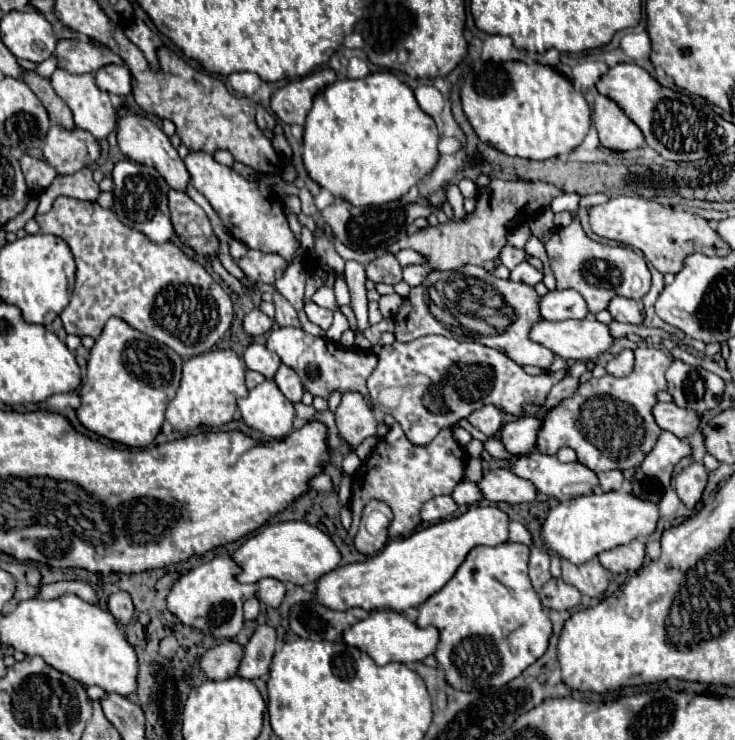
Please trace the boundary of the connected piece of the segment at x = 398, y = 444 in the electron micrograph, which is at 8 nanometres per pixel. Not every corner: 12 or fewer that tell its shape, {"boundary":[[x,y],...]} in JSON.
{"boundary":[[393,423],[353,475],[349,537],[369,499],[393,511],[389,539],[463,479],[451,429],[411,445]]}

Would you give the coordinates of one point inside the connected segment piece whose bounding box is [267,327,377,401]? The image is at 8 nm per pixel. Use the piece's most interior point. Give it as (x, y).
(323, 366)

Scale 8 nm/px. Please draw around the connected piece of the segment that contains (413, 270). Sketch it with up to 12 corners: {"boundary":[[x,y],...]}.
{"boundary":[[421,265],[403,267],[403,279],[417,287],[429,275]]}

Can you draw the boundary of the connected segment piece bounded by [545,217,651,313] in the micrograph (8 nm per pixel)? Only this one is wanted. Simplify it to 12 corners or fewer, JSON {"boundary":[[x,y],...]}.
{"boundary":[[577,217],[545,243],[557,291],[591,313],[641,299],[651,273],[627,247],[591,241]]}

